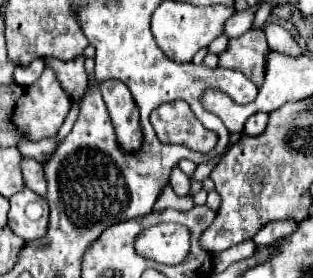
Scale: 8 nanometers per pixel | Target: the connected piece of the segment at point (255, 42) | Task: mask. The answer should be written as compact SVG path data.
M249 29L243 37L231 39L225 53L221 53L221 67L245 73L257 87L263 83L263 57L267 55L267 41L261 29Z

